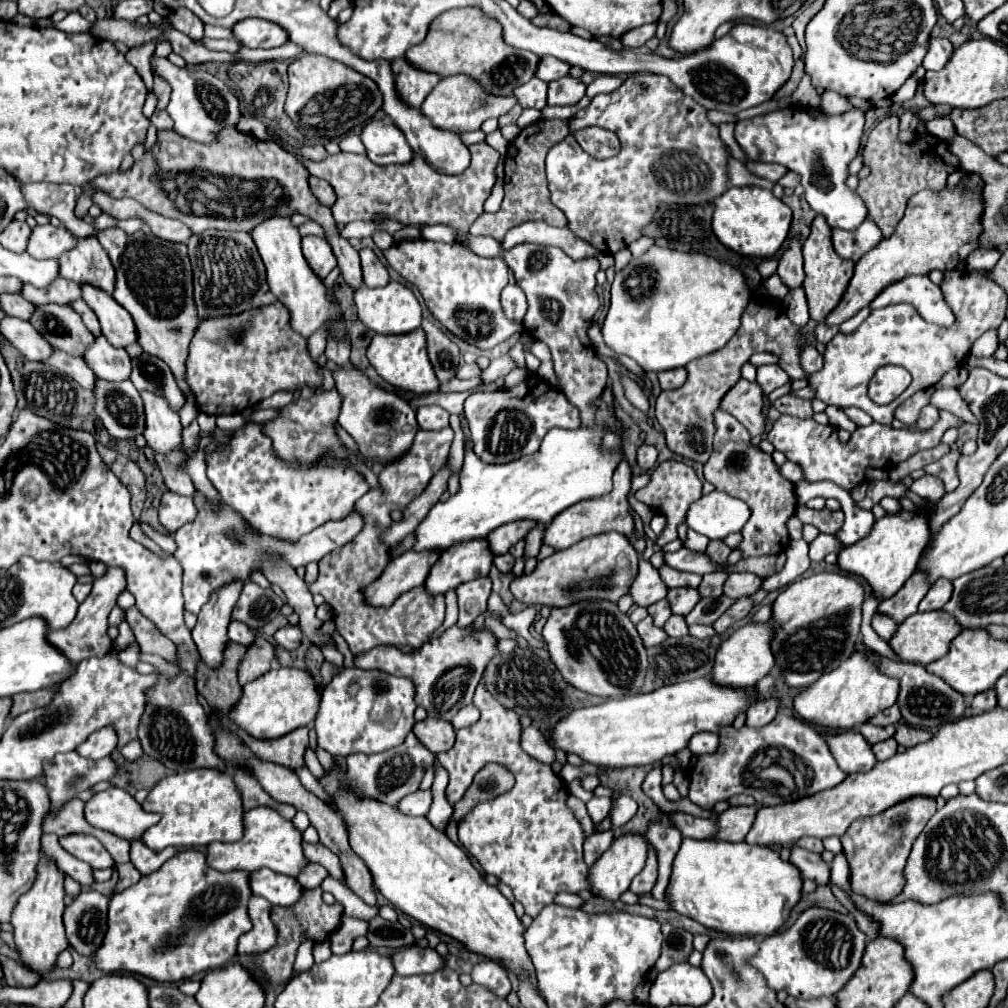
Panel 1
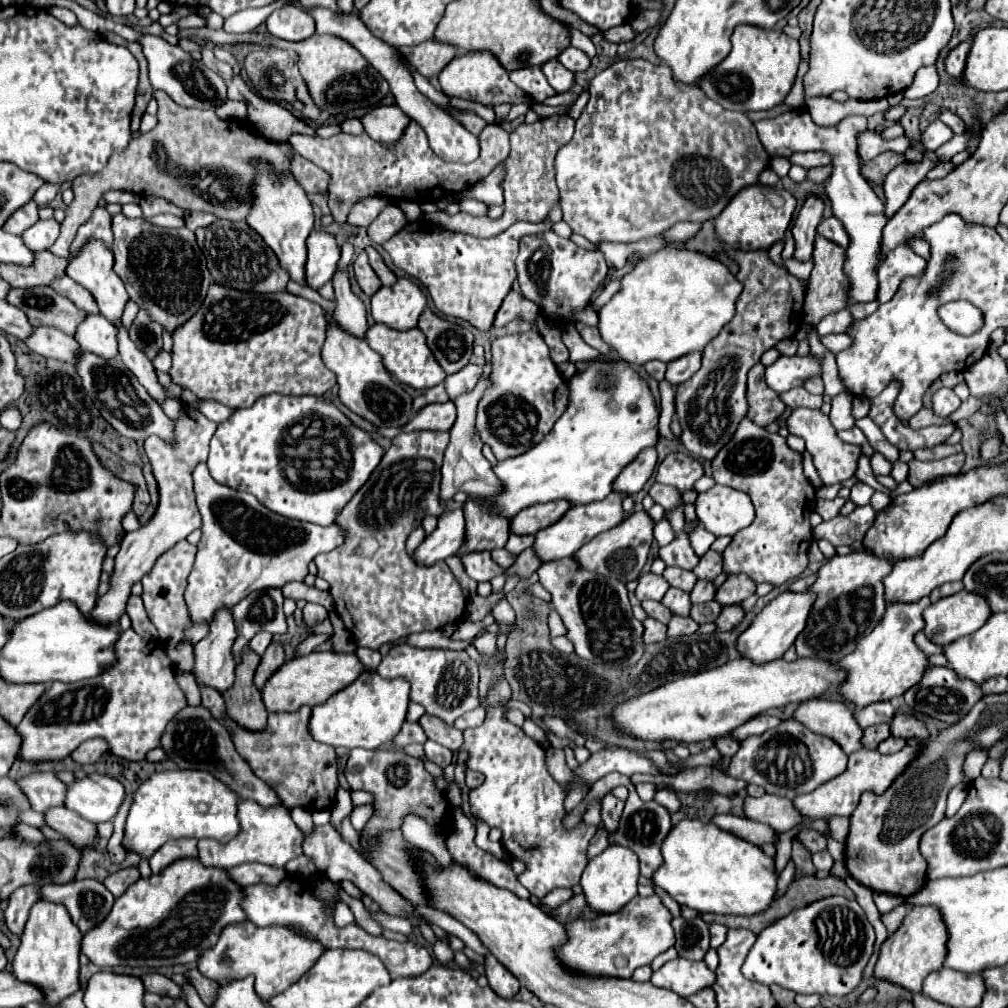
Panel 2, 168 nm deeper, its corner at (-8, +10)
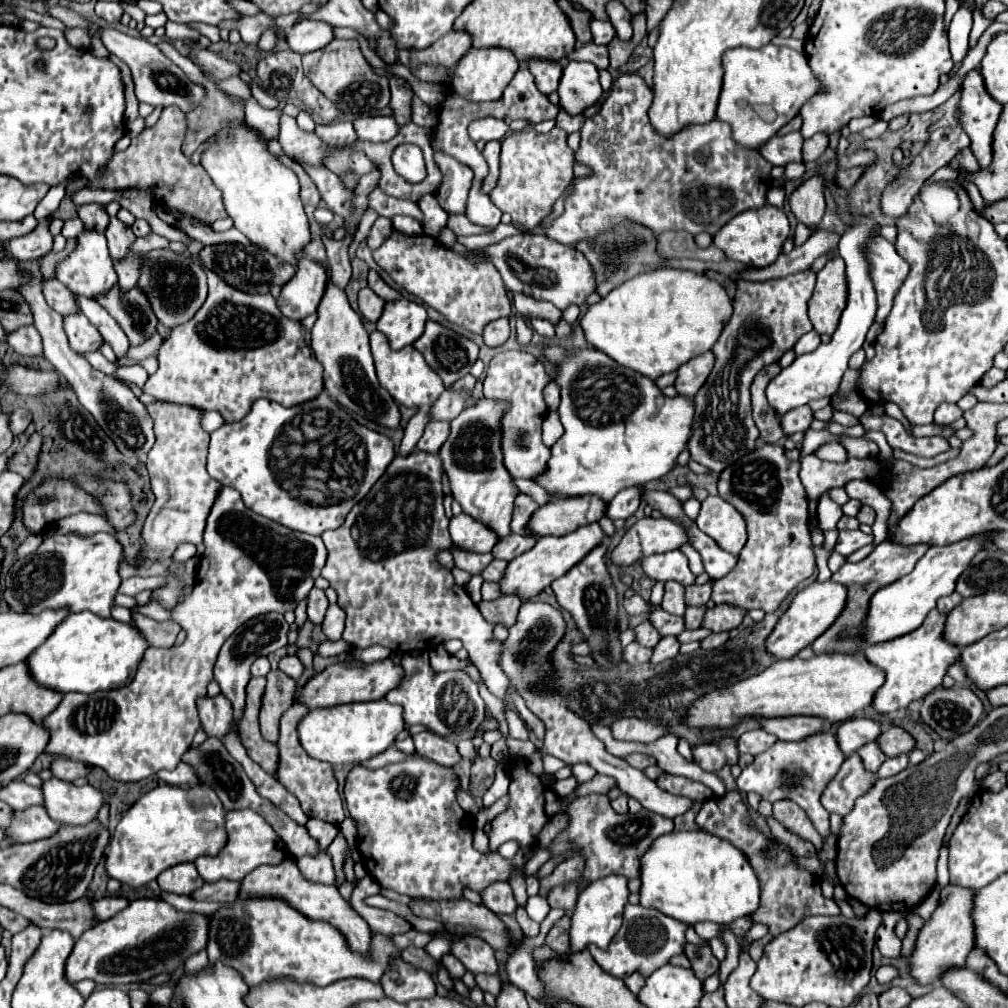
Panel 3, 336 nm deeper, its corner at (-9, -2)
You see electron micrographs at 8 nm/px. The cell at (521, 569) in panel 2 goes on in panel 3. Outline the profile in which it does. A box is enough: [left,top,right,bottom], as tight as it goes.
[478,594,520,626]

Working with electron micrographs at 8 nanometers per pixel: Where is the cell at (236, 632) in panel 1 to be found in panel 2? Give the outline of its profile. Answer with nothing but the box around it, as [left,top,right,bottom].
[249,632,271,656]

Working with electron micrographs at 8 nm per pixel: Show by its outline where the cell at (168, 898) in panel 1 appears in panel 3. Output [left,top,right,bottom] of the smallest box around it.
[66,898,210,984]

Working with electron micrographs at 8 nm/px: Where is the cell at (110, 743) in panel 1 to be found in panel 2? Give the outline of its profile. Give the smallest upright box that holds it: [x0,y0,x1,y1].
[71,740,107,764]

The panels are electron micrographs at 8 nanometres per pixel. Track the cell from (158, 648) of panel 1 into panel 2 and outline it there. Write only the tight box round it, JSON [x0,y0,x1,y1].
[227,706,339,810]

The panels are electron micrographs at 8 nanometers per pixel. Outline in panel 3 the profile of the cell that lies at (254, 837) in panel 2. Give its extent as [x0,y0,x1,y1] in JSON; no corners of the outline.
[194,810,290,882]

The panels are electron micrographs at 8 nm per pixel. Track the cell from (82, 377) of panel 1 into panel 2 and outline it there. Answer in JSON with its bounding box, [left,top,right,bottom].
[25,326,77,364]

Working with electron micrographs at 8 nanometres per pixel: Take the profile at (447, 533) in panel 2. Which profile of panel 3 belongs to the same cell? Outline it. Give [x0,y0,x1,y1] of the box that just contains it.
[450,512,498,554]

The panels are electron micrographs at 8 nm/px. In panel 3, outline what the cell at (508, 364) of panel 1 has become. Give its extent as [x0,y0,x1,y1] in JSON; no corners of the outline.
[512,492,538,534]

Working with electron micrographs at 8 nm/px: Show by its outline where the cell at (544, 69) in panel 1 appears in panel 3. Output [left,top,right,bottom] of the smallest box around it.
[558,60,602,114]

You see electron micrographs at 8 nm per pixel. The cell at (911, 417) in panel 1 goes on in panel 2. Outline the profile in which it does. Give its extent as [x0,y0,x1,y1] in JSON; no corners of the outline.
[909,410,953,428]

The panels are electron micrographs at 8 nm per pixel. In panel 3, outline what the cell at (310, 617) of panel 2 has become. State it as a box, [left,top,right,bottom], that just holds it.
[308,588,328,626]

